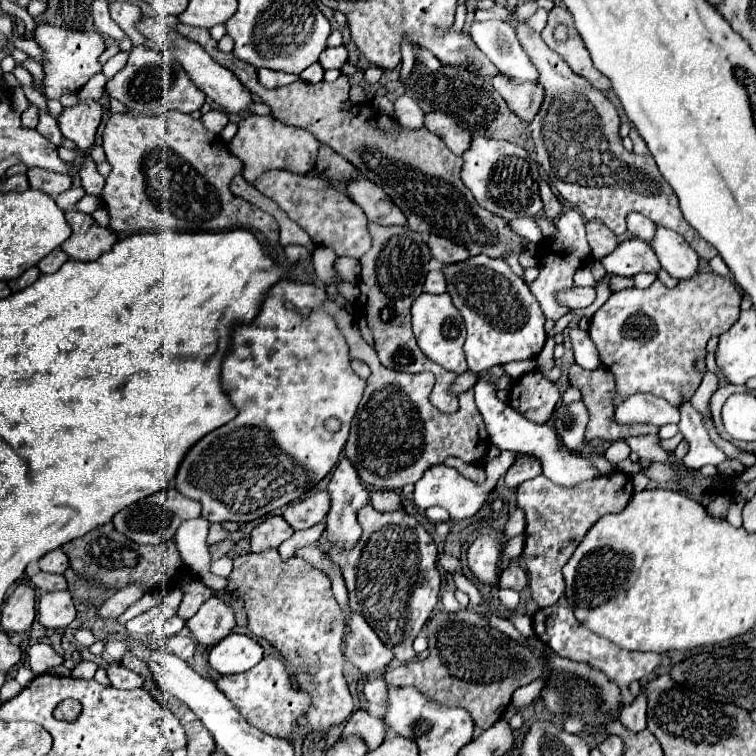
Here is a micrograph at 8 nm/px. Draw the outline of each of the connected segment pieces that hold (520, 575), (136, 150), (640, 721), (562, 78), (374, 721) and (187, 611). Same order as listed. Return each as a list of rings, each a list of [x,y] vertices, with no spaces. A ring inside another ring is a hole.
[[[518,559],[510,561],[510,567],[502,571],[500,581],[498,581],[500,589],[518,589],[518,593],[524,597],[526,589],[528,589],[528,575],[526,571],[518,565]]]
[[[166,111],[160,115],[130,115],[112,113],[104,129],[104,153],[112,165],[106,177],[104,203],[110,211],[110,229],[116,233],[154,233],[160,229],[172,231],[230,231],[254,229],[272,249],[278,239],[278,223],[272,215],[250,205],[242,197],[234,197],[228,189],[230,181],[242,173],[242,161],[228,153],[226,143],[202,127],[200,121],[180,111]]]
[[[644,689],[630,707],[624,707],[620,711],[622,725],[628,727],[630,731],[636,731],[636,733],[646,729],[646,705],[648,705],[648,697],[646,697],[646,689]]]
[[[518,23],[516,37],[536,65],[540,73],[538,81],[546,89],[544,103],[534,121],[528,123],[526,131],[536,143],[536,161],[544,167],[556,191],[588,221],[598,219],[616,235],[626,231],[626,217],[636,211],[650,217],[654,223],[680,233],[702,259],[708,261],[718,255],[718,251],[682,217],[678,197],[660,175],[654,157],[636,155],[622,147],[622,137],[618,133],[620,119],[606,95],[594,89],[584,77],[576,75],[528,25]]]
[[[358,709],[358,711],[352,713],[352,717],[348,719],[348,723],[344,725],[342,739],[350,737],[350,735],[360,737],[360,739],[366,743],[366,747],[368,747],[370,751],[374,751],[374,749],[382,743],[386,731],[384,731],[382,719],[372,717],[372,715],[366,713],[364,709]]]
[[[190,577],[190,581],[182,587],[182,591],[184,591],[184,599],[182,599],[182,619],[184,621],[188,621],[190,617],[194,617],[196,615],[196,611],[200,609],[200,605],[208,599],[208,597],[212,597],[214,595],[214,591],[210,591],[200,579],[196,579],[196,577]]]

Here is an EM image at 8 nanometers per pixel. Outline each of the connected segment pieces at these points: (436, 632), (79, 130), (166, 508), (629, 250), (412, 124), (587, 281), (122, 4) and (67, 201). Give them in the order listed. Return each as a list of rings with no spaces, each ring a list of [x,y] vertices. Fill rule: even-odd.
[[[470,609],[452,615],[436,611],[428,623],[428,651],[430,655],[422,661],[388,669],[384,681],[388,685],[414,685],[432,701],[462,707],[472,715],[474,725],[480,729],[488,729],[502,717],[512,693],[518,687],[528,685],[530,675],[542,673],[530,651],[492,629],[484,615],[472,613]]]
[[[94,99],[78,101],[72,107],[64,107],[58,115],[58,127],[62,135],[86,151],[94,145],[94,135],[102,119],[102,105]]]
[[[166,487],[158,493],[154,493],[152,497],[146,497],[134,505],[128,505],[126,509],[118,511],[112,517],[114,529],[118,529],[122,535],[130,537],[130,541],[134,543],[142,543],[142,545],[160,545],[162,541],[168,541],[170,537],[174,537],[178,525],[186,519],[192,517],[200,517],[200,503],[188,497],[182,497],[182,493],[178,493],[174,487]]]
[[[636,237],[622,241],[608,257],[602,259],[602,265],[608,273],[622,277],[632,277],[636,273],[658,273],[662,267],[658,265],[654,249]]]
[[[400,95],[394,101],[394,111],[402,127],[414,129],[414,131],[424,127],[424,111],[408,95]]]
[[[588,267],[578,269],[578,273],[573,276],[573,280],[574,285],[578,287],[594,287],[594,285],[596,285],[596,281],[594,281],[594,277],[592,277],[592,273],[590,273]]]
[[[114,1],[114,3],[110,3],[110,15],[130,35],[132,47],[150,45],[150,41],[146,41],[146,37],[142,37],[142,33],[138,33],[138,21],[144,19],[138,5],[128,3],[128,1]]]
[[[72,187],[72,189],[64,191],[64,193],[60,193],[60,195],[56,197],[56,203],[60,205],[62,211],[66,211],[66,209],[72,209],[82,197],[84,197],[84,189],[82,189],[82,187],[78,187],[78,189]]]

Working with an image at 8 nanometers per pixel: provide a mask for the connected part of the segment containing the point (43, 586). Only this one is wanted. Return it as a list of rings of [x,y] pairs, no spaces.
[[[38,573],[32,577],[32,585],[40,591],[66,591],[68,583],[64,575],[50,575],[50,573]]]

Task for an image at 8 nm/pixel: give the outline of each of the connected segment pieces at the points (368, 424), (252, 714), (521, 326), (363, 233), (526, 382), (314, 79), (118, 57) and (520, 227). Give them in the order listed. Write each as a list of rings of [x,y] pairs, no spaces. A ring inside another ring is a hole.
[[[326,301],[322,309],[334,317],[349,347],[350,359],[364,361],[372,375],[364,389],[362,401],[354,415],[350,437],[346,443],[346,457],[356,467],[364,485],[378,489],[402,489],[408,483],[416,483],[422,473],[442,463],[446,457],[460,457],[466,463],[478,463],[488,453],[488,433],[484,429],[482,415],[474,405],[474,391],[468,389],[460,397],[460,409],[456,413],[442,413],[430,403],[430,391],[434,375],[424,371],[418,375],[398,373],[380,365],[374,349],[360,337],[356,319],[348,315],[334,301]]]
[[[264,655],[264,659],[246,673],[222,675],[216,685],[240,709],[246,721],[272,737],[290,737],[298,719],[304,717],[306,709],[310,707],[310,693],[302,693],[302,689],[296,689],[284,659],[274,655]]]
[[[476,255],[454,265],[442,265],[440,269],[446,277],[454,307],[462,313],[468,329],[464,355],[472,373],[480,373],[510,361],[538,357],[546,341],[546,317],[540,311],[538,301],[534,301],[534,295],[530,293],[524,279],[518,277],[506,261]]]
[[[266,171],[258,181],[256,189],[278,203],[282,211],[288,213],[314,241],[316,247],[330,247],[338,257],[360,259],[372,245],[368,233],[368,219],[362,209],[330,185],[326,177],[320,175],[298,175],[290,171]]]
[[[530,371],[510,387],[508,403],[528,421],[548,423],[560,395],[554,381],[544,379],[538,371]]]
[[[314,63],[300,73],[300,79],[306,83],[320,83],[324,79],[324,69],[320,67],[320,63]]]
[[[118,51],[110,61],[106,61],[106,65],[102,67],[106,79],[112,79],[126,65],[126,59],[128,59],[128,51]]]
[[[528,217],[510,221],[510,229],[514,229],[514,233],[518,233],[526,241],[538,241],[538,239],[542,239],[542,233],[540,233],[538,225],[534,223],[534,219],[528,219]]]

